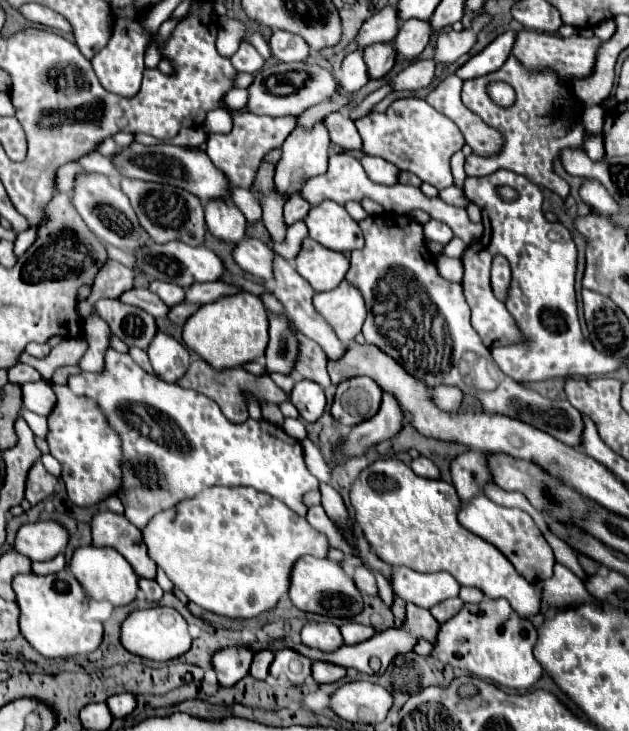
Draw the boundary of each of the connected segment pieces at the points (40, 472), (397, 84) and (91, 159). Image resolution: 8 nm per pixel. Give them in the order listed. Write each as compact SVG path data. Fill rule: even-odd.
M38 460L32 468L30 468L30 474L28 474L28 482L26 482L26 500L36 506L38 502L42 502L46 496L50 496L54 492L58 484L58 478L52 476L44 466L42 462Z
M416 60L390 82L394 90L420 90L432 84L434 72L436 72L434 60Z
M90 152L90 154L82 156L82 158L78 158L76 162L78 162L86 172L100 172L100 174L110 176L110 178L120 178L120 174L114 170L110 158L102 156L102 154L98 154L98 152Z

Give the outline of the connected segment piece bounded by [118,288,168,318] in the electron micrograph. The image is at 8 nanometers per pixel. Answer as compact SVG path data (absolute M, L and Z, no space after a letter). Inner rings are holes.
M132 288L132 290L124 292L118 300L124 304L142 308L144 312L152 314L154 318L166 318L166 314L168 314L168 306L156 294L152 294L150 290L144 290L144 288Z

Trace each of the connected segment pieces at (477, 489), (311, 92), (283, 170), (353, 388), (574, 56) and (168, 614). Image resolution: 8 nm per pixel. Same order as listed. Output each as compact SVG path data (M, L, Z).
M474 450L456 456L450 464L452 484L462 502L468 502L484 494L484 484L494 482L490 468L486 468L486 458Z
M292 62L292 64L274 64L264 66L256 72L252 86L248 88L248 104L246 108L254 114L268 114L268 116L298 116L306 108L332 98L336 92L336 82L330 70L324 70L316 64Z
M322 122L314 124L314 128L308 132L302 128L296 128L290 134L290 138L286 138L286 142L282 144L282 158L276 166L276 178L274 178L276 192L280 196L292 196L292 194L302 190L302 186L306 184L308 178L326 172L328 148L330 148L330 138L328 138L328 132L326 132Z
M368 376L346 378L338 384L334 404L330 408L332 418L346 426L356 426L372 418L380 408L382 392L378 384Z
M520 30L516 32L516 42L514 42L514 56L528 68L540 70L540 68L552 68L558 72L558 76L566 82L570 78L584 78L592 72L596 50L600 46L600 40L596 36L584 38L580 34L574 34L570 38L562 38L558 34L548 34L548 32L534 32L534 30Z
M154 606L148 610L134 610L122 624L122 644L128 652L148 658L148 660L172 660L190 650L192 638L188 634L188 624L182 614L174 608Z

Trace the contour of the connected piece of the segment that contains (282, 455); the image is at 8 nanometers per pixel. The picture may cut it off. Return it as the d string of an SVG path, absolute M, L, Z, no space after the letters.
M106 350L106 370L102 374L80 372L68 378L68 388L76 396L86 396L98 404L104 412L110 428L122 440L122 486L116 496L124 504L124 516L140 530L146 528L146 522L154 514L176 506L182 500L194 498L210 486L252 486L256 490L268 492L270 496L282 500L296 514L304 516L302 494L318 490L318 480L308 472L302 456L302 446L296 438L288 436L276 424L248 418L242 424L230 422L212 398L196 390L186 390L178 384L166 384L160 378L144 372L138 364L132 362L128 354L116 350Z

